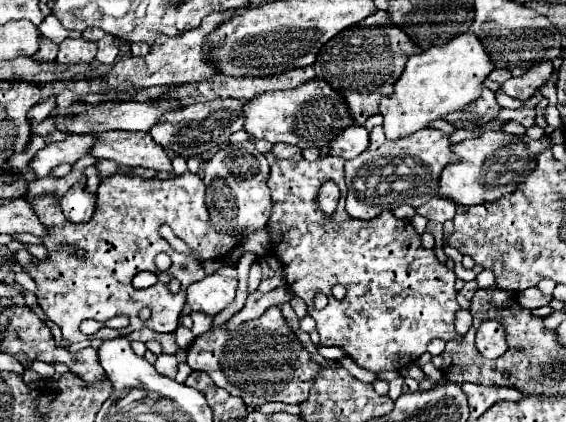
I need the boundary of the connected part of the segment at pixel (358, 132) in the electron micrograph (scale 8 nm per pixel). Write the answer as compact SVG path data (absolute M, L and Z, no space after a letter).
M347 127L347 131L343 131L343 135L339 135L339 139L335 139L335 143L331 143L331 155L339 155L343 159L353 159L359 153L363 153L369 147L369 131L365 127Z

